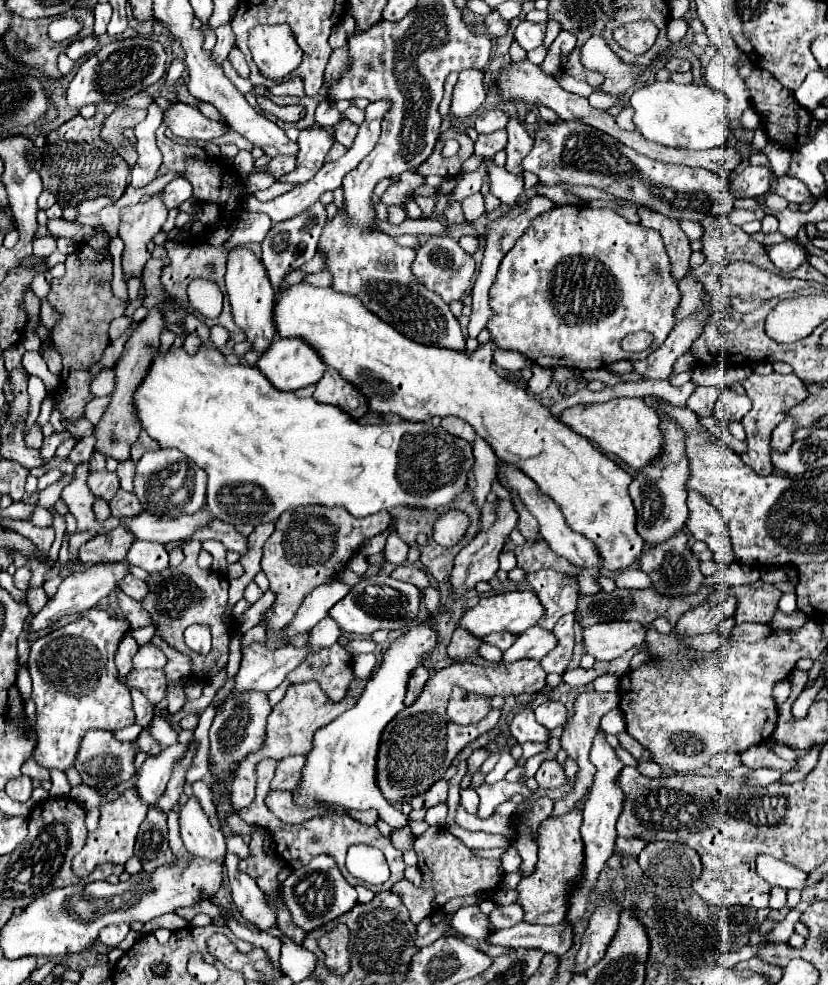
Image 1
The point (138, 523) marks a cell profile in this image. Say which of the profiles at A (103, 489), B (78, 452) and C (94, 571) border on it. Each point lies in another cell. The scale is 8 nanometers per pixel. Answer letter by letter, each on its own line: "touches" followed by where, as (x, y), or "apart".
A: apart
B: apart
C: apart

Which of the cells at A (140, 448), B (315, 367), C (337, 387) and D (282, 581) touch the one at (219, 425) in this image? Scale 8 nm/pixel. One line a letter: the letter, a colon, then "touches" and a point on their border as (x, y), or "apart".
A: touches (151, 438)
B: touches (270, 381)
C: touches (333, 406)
D: touches (332, 506)

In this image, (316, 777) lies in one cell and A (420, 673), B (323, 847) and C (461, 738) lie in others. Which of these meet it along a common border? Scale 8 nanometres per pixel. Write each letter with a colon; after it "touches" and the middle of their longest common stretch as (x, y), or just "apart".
A: touches (406, 683)
B: touches (339, 810)
C: touches (376, 758)

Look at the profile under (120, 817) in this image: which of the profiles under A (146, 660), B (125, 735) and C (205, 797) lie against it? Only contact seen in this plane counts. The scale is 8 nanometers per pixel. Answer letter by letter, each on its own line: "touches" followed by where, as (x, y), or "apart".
A: apart
B: apart
C: apart

